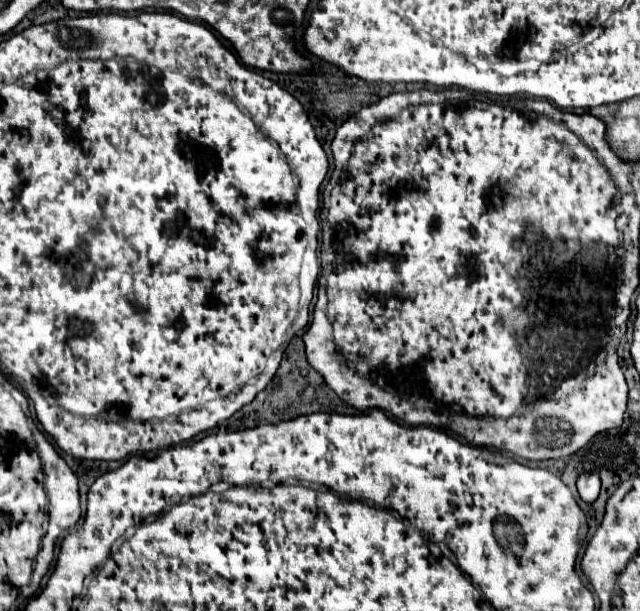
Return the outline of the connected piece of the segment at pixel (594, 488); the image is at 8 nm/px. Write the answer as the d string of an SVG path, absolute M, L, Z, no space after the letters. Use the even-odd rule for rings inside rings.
M582 474L576 482L578 494L586 504L592 504L600 492L600 478L596 474Z

